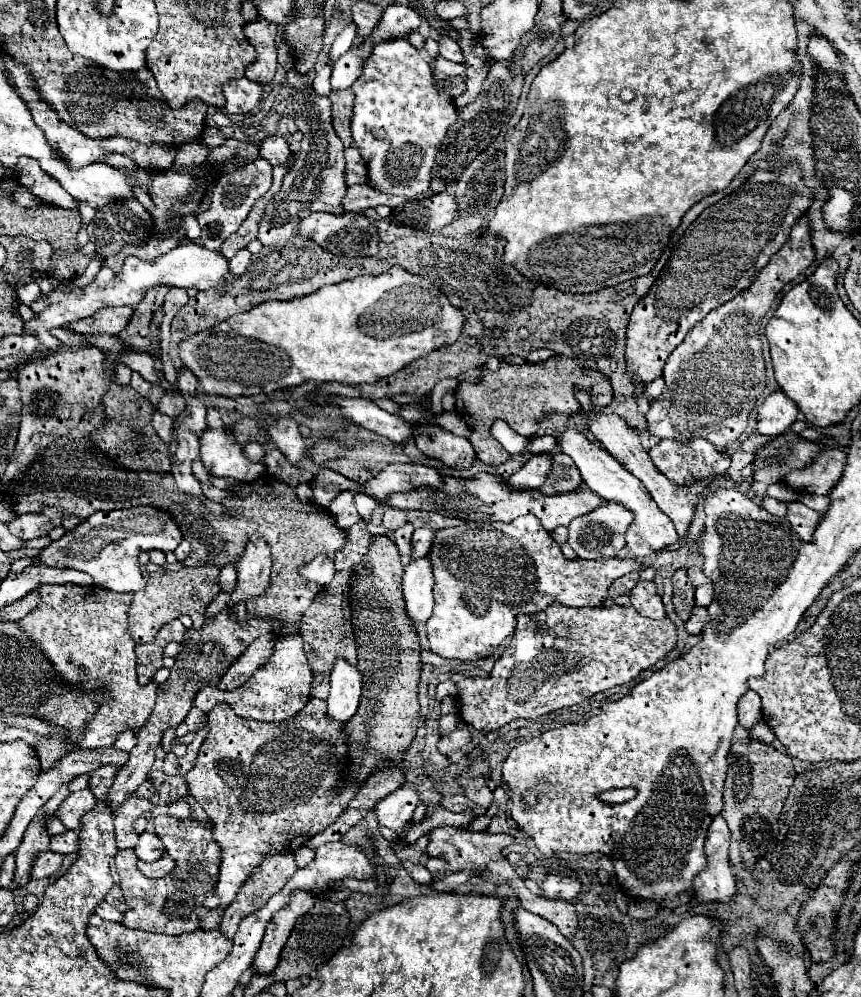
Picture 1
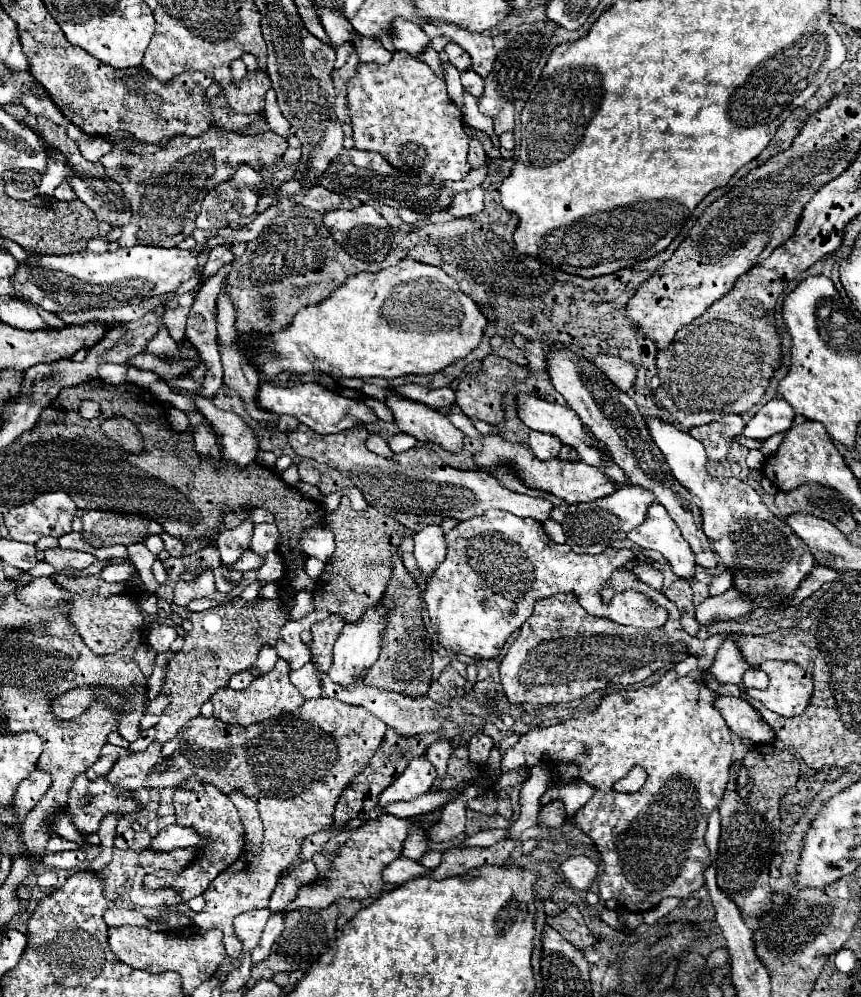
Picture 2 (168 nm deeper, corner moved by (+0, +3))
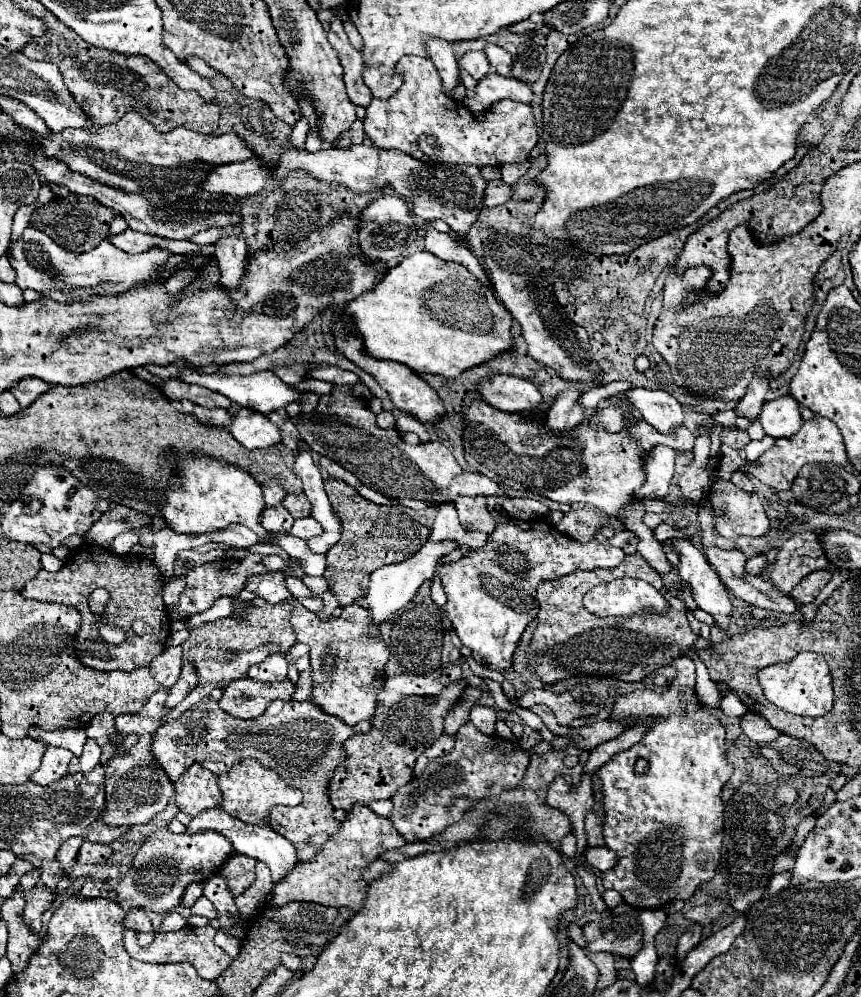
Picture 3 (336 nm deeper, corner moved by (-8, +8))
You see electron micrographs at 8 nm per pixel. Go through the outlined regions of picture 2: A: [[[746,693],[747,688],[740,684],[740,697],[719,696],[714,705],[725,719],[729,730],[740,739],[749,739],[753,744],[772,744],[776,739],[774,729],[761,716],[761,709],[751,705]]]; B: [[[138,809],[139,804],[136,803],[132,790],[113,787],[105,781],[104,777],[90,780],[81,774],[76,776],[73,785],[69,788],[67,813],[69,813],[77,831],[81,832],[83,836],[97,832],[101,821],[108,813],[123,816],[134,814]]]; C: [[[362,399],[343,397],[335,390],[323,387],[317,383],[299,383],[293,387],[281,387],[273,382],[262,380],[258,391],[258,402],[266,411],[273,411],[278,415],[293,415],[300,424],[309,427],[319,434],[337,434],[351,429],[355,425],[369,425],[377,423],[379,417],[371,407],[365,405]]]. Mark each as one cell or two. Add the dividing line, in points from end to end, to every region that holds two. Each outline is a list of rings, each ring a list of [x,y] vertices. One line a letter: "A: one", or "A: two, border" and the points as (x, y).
A: one
B: one
C: one

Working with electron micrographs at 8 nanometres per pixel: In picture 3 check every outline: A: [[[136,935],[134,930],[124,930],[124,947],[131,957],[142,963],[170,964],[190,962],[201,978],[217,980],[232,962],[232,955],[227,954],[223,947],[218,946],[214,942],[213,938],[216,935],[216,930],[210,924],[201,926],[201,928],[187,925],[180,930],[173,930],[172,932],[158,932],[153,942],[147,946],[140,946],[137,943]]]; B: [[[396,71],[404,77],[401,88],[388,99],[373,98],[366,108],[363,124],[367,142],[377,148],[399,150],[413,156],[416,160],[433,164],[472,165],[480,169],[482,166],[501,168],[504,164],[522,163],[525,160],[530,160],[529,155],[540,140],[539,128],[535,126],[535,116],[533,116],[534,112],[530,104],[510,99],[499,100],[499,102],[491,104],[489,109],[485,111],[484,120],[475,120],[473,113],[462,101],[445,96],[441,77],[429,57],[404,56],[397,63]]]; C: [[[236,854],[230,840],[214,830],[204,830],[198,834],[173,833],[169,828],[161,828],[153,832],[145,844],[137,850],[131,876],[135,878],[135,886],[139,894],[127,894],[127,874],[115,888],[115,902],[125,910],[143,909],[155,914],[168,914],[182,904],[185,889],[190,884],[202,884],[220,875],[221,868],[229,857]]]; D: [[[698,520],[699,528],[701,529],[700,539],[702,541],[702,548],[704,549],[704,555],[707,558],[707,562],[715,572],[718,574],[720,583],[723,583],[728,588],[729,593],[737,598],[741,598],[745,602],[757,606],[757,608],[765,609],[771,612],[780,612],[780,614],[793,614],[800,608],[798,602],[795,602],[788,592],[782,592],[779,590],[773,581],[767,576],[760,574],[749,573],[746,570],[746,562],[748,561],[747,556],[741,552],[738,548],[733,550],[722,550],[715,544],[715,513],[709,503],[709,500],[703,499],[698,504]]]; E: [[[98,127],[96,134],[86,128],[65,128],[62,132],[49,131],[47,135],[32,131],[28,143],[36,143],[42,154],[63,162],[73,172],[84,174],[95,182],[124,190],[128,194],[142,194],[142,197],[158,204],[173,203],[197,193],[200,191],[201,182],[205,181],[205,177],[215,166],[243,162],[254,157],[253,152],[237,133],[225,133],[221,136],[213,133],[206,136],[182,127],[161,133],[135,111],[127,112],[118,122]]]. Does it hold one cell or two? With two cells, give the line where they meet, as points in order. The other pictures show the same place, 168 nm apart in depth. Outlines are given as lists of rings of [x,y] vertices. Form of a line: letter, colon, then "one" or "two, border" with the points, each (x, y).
A: one
B: one
C: one
D: one
E: one

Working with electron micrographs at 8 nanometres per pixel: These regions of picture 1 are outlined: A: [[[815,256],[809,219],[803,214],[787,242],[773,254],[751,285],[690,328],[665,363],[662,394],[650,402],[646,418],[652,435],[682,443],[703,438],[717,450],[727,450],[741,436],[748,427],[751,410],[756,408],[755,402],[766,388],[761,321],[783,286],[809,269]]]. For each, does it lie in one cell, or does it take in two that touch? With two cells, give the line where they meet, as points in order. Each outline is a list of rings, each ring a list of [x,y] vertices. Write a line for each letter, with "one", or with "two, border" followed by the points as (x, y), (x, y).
A: one

